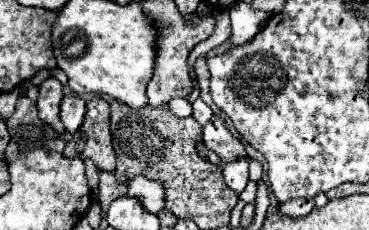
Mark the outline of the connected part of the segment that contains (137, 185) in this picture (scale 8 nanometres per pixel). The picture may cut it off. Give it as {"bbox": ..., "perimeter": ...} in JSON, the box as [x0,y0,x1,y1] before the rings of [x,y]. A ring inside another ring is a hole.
{"bbox":[128,176,166,214],"perimeter":[[[136,176],[128,184],[128,194],[138,198],[144,204],[144,208],[152,214],[158,214],[164,210],[166,194],[164,194],[164,186],[160,186],[160,182],[148,180],[146,176]]]}

